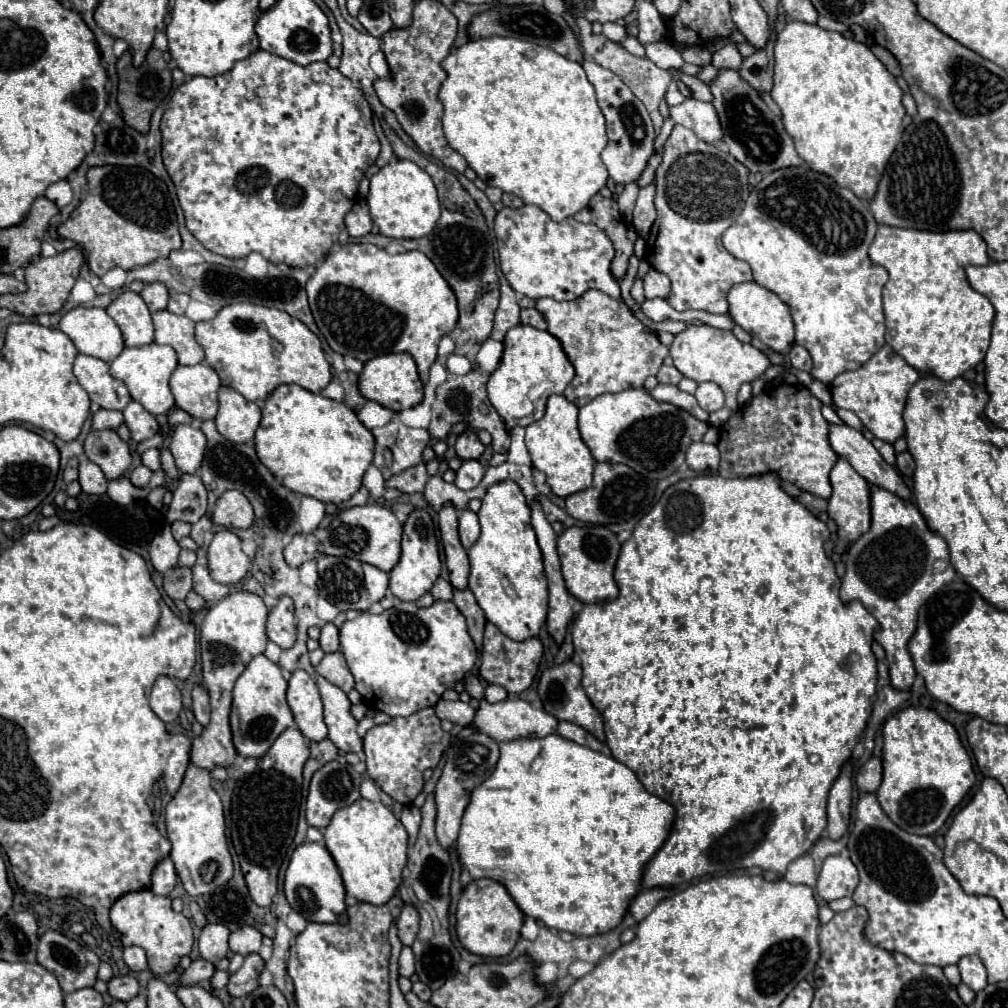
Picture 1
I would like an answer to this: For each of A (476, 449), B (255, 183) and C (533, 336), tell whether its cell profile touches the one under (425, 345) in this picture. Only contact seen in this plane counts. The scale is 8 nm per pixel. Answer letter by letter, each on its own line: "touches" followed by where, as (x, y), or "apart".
A: apart
B: touches (326, 255)
C: apart

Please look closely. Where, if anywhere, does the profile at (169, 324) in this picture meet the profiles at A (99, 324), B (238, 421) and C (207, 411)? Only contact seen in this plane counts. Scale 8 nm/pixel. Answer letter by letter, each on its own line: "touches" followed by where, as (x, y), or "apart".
A: apart
B: apart
C: touches (191, 364)

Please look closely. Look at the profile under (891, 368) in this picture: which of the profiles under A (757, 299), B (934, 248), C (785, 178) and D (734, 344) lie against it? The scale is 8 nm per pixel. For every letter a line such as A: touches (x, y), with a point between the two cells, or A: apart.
A: apart
B: touches (903, 358)
C: touches (858, 367)
D: apart

